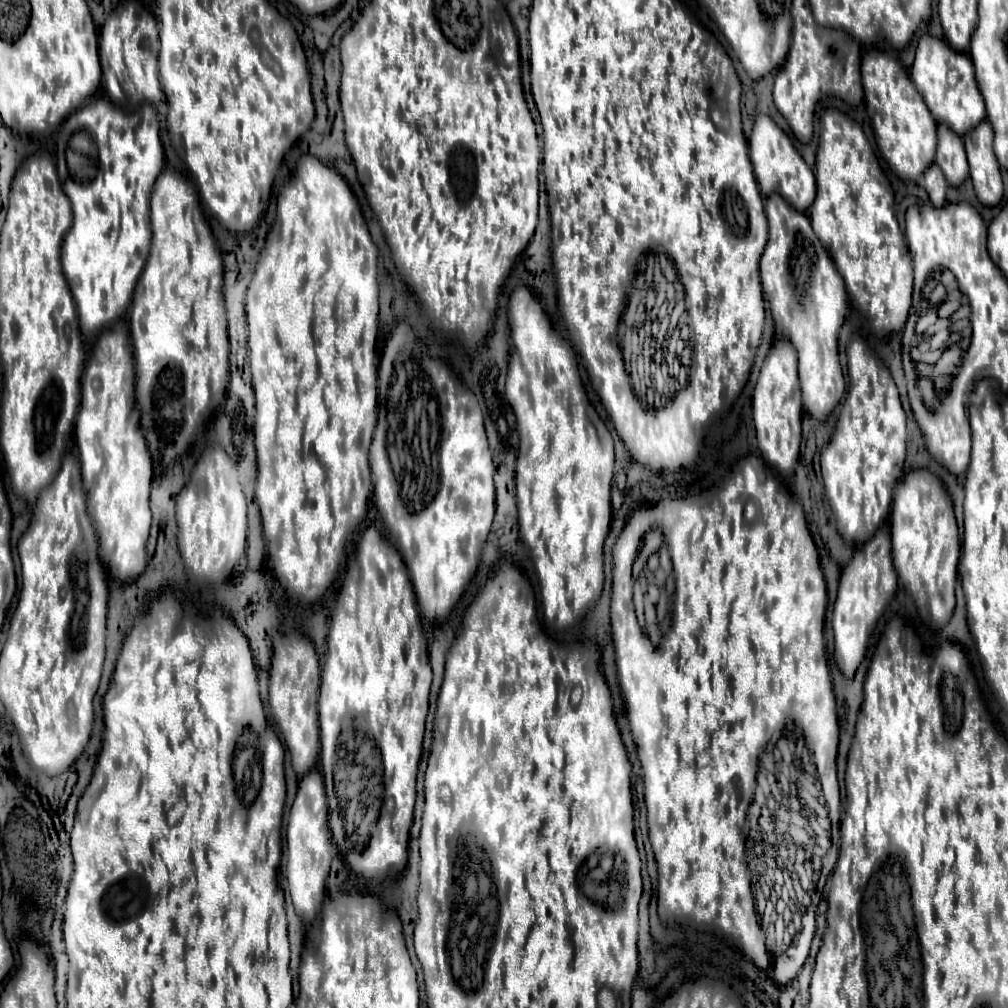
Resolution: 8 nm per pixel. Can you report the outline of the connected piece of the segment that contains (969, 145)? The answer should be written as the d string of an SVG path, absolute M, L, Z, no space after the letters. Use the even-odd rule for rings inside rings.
M983 121L963 137L963 143L975 195L981 205L995 207L1003 197L1003 181L993 153L993 129L987 121Z

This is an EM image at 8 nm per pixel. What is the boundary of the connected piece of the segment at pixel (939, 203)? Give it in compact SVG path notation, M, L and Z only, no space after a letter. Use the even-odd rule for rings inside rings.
M931 165L927 169L927 173L923 175L923 181L925 181L925 189L927 189L927 195L929 195L929 201L933 203L933 207L943 207L947 181L945 181L941 169L937 165Z

